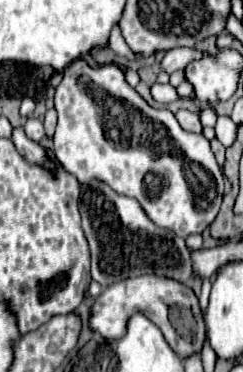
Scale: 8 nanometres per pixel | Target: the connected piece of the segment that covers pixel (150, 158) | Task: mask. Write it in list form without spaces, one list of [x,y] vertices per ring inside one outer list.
[[[85,59],[71,63],[55,91],[55,109],[59,113],[59,123],[53,135],[55,155],[81,183],[95,177],[111,185],[117,193],[135,197],[157,227],[169,229],[183,239],[203,233],[215,221],[223,199],[225,177],[209,149],[209,141],[203,135],[185,131],[171,111],[149,107],[139,93],[127,85],[123,71],[117,65],[93,69]]]

